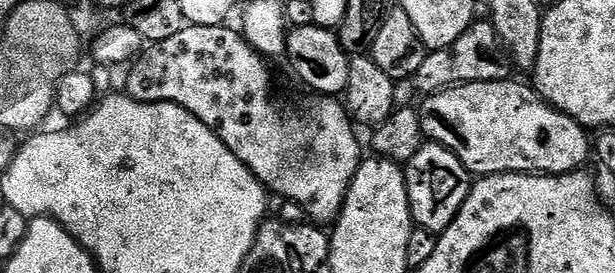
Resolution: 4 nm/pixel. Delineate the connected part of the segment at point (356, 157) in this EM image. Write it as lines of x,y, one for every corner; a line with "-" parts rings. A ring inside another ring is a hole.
191,25
181,29
172,39
153,42
129,66
124,92
126,96
144,103
172,103
188,110
200,123
204,123
252,171
252,175
271,194
279,193
290,201
302,205
311,222
322,227
333,226
342,212
342,205
350,190
352,179
364,160
362,145
354,134
355,122
345,104
330,95
318,95
302,113
298,109
285,109
274,98
274,81
270,78
267,58
246,42
237,28
221,25

